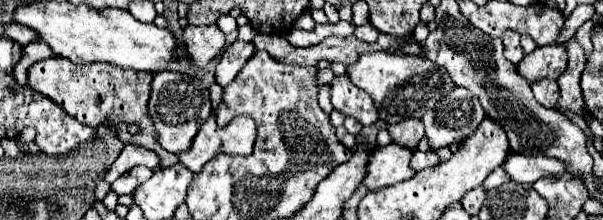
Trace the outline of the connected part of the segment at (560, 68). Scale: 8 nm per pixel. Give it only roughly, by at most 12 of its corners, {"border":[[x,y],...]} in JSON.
{"border":[[564,45],[538,47],[518,63],[530,83],[556,81],[566,71]]}

